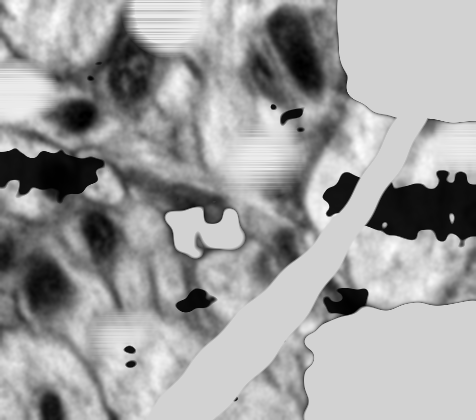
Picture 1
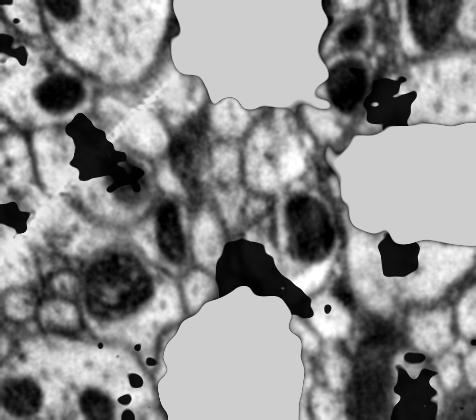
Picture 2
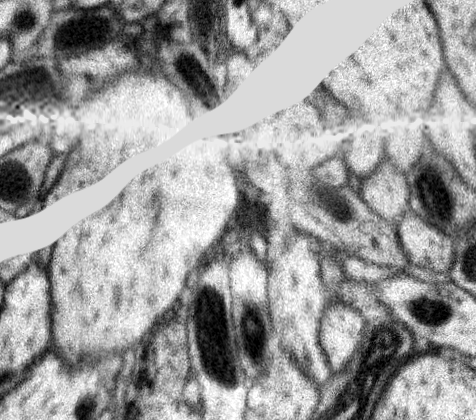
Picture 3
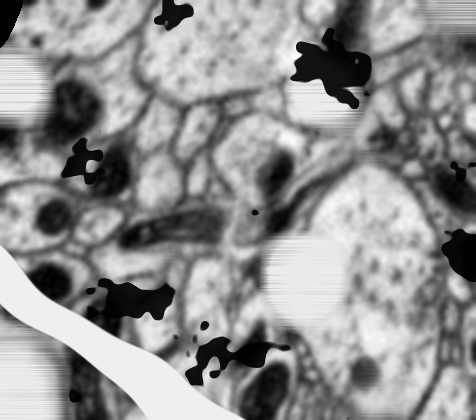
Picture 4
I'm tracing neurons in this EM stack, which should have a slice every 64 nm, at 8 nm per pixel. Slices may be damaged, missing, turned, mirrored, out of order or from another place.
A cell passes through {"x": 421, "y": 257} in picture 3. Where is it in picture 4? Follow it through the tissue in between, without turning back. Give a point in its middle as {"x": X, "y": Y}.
{"x": 98, "y": 224}

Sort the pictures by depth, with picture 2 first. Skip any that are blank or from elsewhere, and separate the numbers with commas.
2, 4, 1, 3

